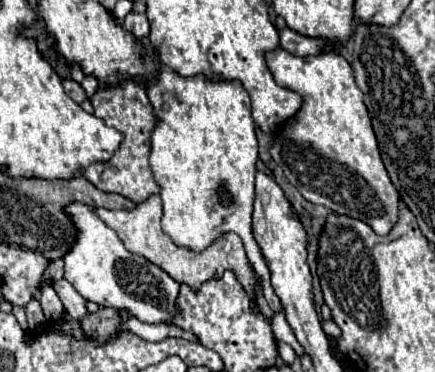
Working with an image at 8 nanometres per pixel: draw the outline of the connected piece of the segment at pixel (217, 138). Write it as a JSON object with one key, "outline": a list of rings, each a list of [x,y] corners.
{"outline":[[[162,69],[160,81],[148,87],[148,97],[158,117],[158,125],[152,133],[150,167],[160,185],[164,233],[170,235],[178,247],[196,253],[230,231],[238,233],[258,273],[270,309],[274,313],[282,311],[280,299],[270,285],[270,271],[252,237],[258,141],[248,93],[236,81],[212,83],[202,75],[184,79],[170,69]]]}

